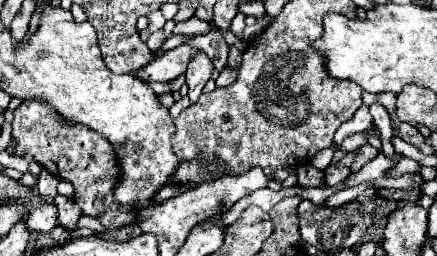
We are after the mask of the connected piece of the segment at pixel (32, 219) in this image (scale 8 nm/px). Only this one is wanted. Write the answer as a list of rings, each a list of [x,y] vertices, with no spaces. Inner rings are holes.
[[[48,198],[46,206],[40,206],[40,208],[28,212],[28,228],[30,230],[48,234],[56,226],[58,226],[58,212],[56,212],[56,206],[52,204],[52,198]]]

